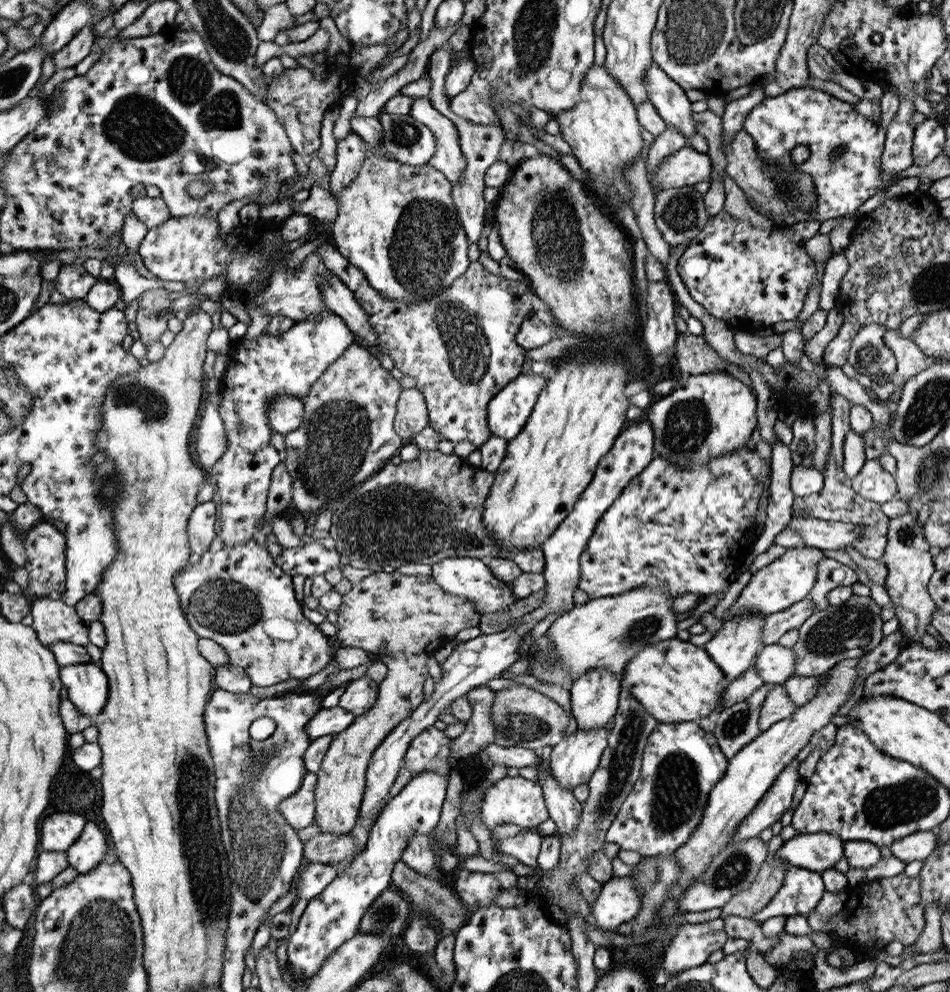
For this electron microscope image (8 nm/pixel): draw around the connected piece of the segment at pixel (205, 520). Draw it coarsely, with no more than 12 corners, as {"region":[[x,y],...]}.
{"region":[[198,503],[189,516],[190,563],[215,536],[216,504]]}

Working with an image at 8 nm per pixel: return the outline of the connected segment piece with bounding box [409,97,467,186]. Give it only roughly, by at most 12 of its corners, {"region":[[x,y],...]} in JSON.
{"region":[[415,98],[409,115],[436,138],[428,166],[453,186],[466,171],[455,124],[433,107]]}

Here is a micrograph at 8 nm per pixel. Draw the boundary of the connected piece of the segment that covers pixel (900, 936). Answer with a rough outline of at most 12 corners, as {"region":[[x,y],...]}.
{"region":[[918,876],[849,888],[836,944],[874,960],[924,930]]}

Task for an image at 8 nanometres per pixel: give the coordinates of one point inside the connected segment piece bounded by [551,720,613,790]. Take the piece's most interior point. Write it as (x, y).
(574, 759)

